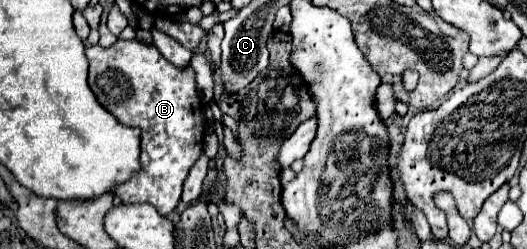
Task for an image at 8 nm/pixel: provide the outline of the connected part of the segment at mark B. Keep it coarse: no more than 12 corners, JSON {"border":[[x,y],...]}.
{"border":[[92,45],[88,83],[142,131],[122,203],[170,215],[204,155],[194,69],[154,45]]}

